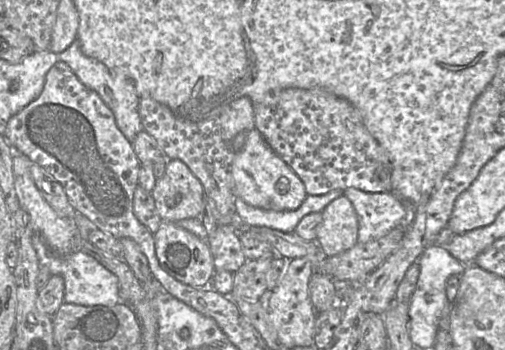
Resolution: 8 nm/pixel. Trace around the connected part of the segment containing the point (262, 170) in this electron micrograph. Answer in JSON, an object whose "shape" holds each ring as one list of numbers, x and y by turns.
{"shape":[[256,128,248,132,243,149,234,153,232,177,233,194,254,207,292,211,298,209,308,195,302,180]]}

